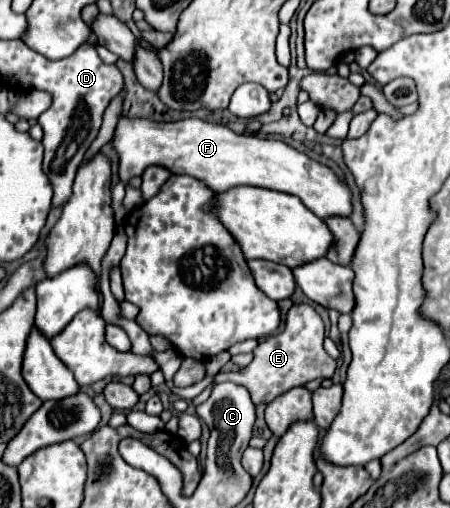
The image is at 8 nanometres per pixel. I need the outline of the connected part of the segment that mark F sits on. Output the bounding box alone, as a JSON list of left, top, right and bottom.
[113,117,351,219]

